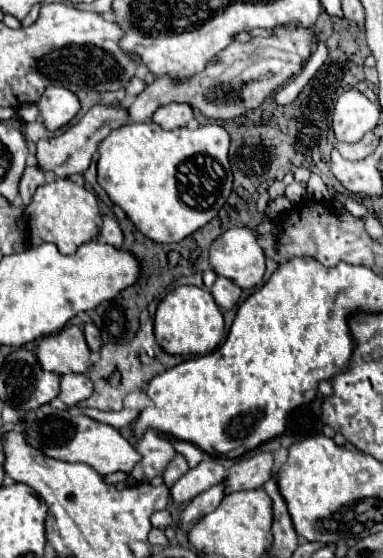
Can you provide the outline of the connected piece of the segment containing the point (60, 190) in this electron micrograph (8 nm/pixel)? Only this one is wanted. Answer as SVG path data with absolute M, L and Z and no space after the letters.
M57 178L51 184L39 186L27 206L27 216L39 242L53 242L61 254L73 254L81 244L95 240L101 230L101 212L95 194L77 186L69 178Z

